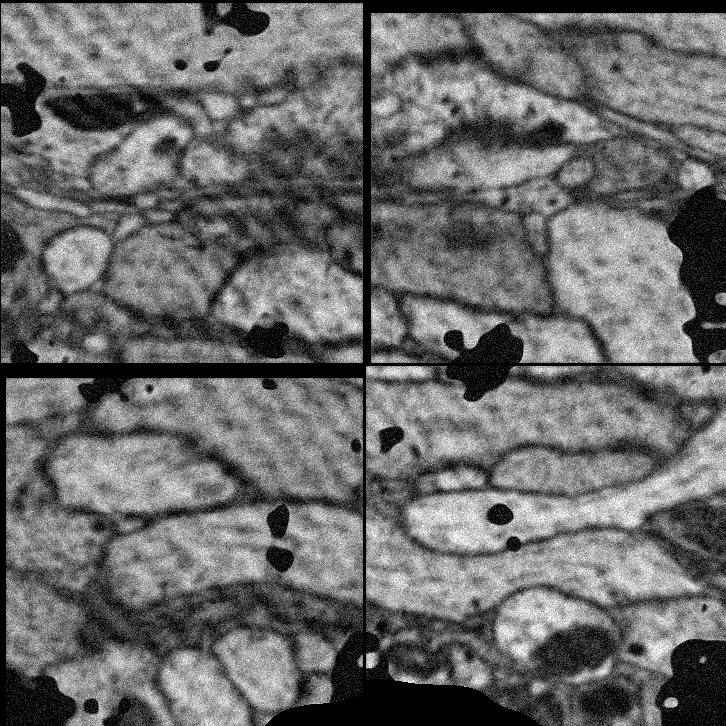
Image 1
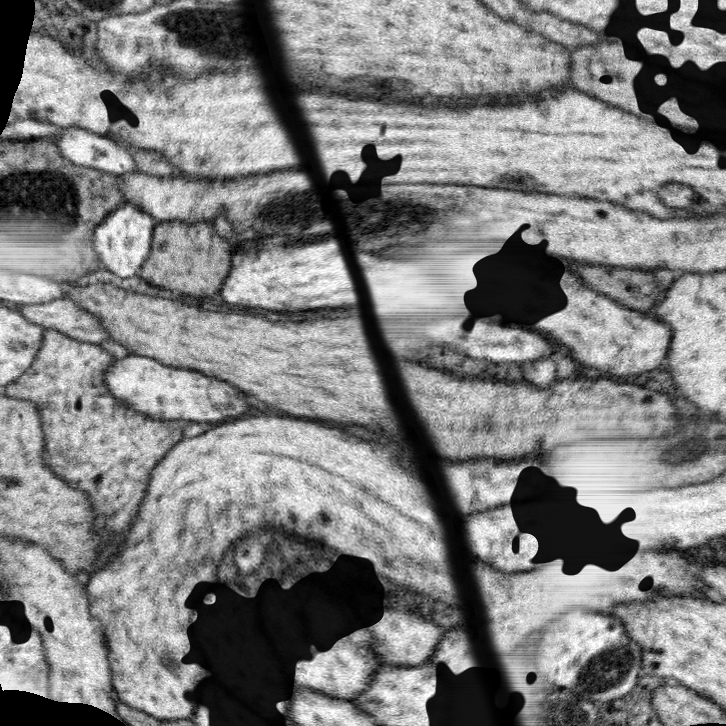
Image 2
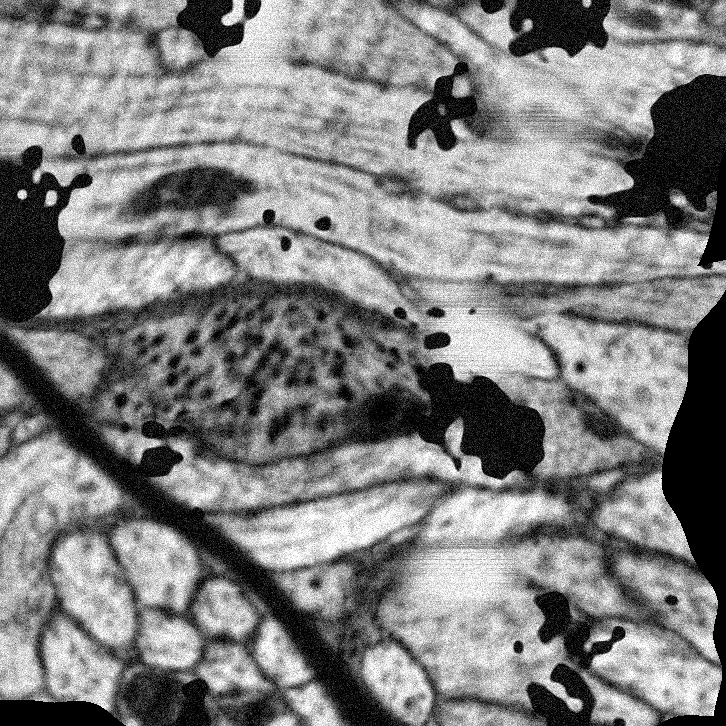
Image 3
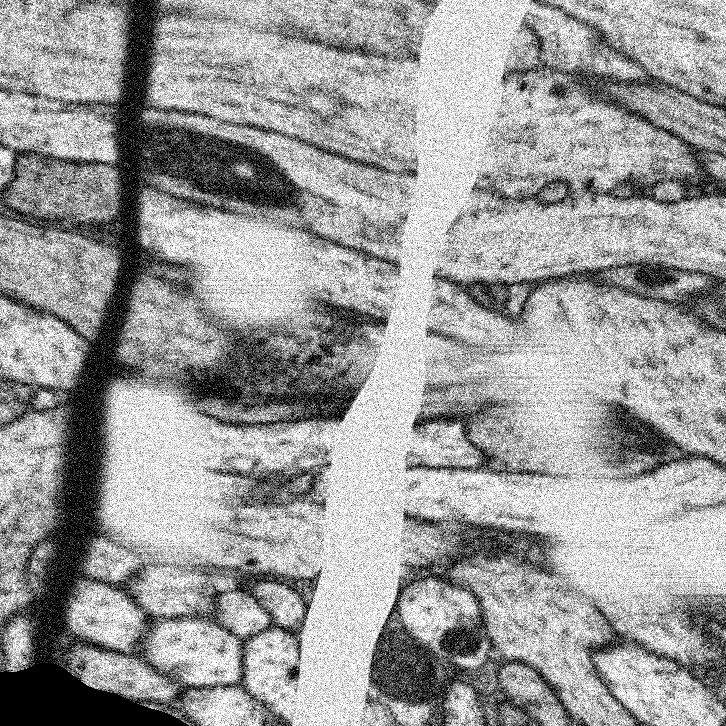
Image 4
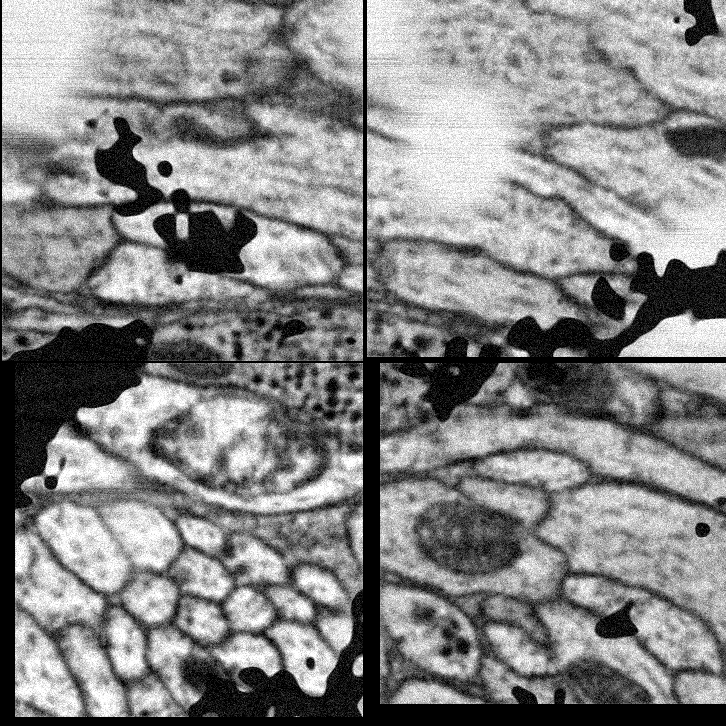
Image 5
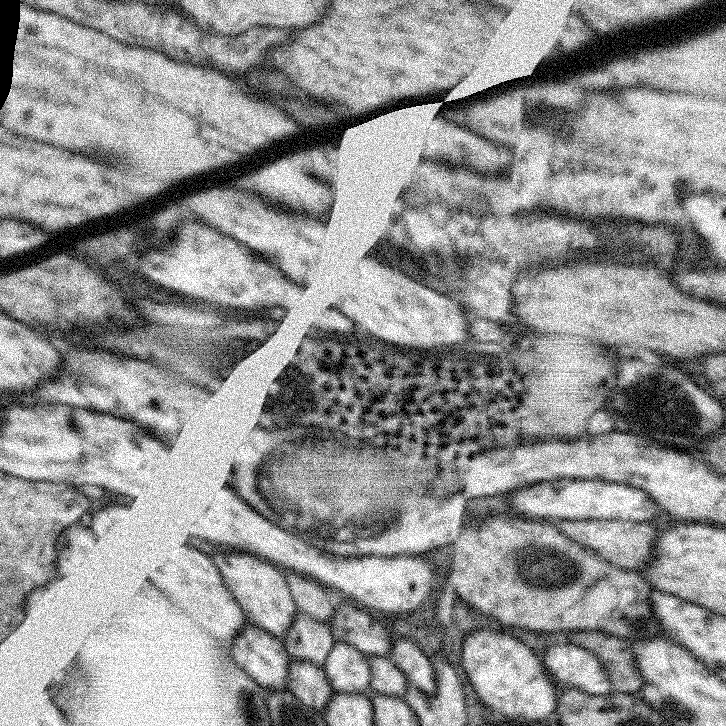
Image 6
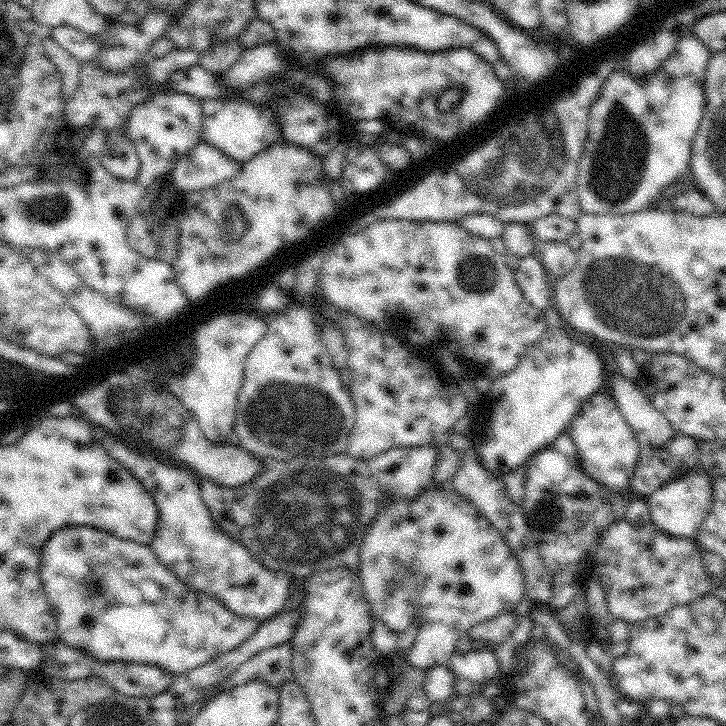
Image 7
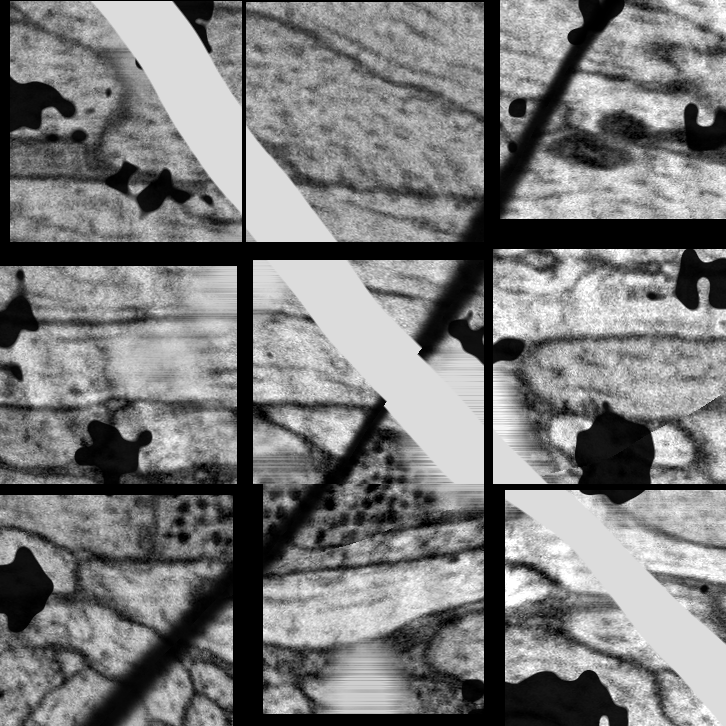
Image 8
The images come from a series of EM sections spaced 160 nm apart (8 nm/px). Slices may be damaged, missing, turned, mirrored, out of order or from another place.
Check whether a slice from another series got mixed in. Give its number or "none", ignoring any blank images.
7

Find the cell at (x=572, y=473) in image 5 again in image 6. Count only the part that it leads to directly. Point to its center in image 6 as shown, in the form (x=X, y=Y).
(x=574, y=499)

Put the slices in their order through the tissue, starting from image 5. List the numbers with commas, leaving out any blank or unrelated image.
5, 6, 8, 3, 4, 2, 1

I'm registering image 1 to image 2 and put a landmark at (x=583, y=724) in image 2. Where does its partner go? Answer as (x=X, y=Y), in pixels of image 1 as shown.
(x=552, y=703)

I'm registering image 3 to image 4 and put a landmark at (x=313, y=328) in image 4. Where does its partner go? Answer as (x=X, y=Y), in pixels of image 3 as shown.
(x=280, y=330)

